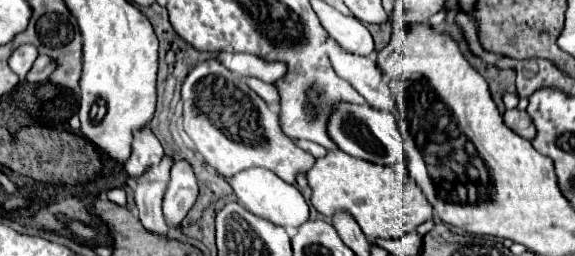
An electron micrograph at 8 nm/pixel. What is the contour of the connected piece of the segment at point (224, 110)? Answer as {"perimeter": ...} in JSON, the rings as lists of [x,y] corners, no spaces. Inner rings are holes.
{"perimeter":[[[214,58],[190,70],[182,84],[182,104],[184,132],[194,142],[202,162],[222,178],[230,178],[252,166],[266,166],[278,178],[294,184],[294,176],[314,164],[314,158],[280,130],[278,112],[250,90],[240,76],[226,70]]]}

